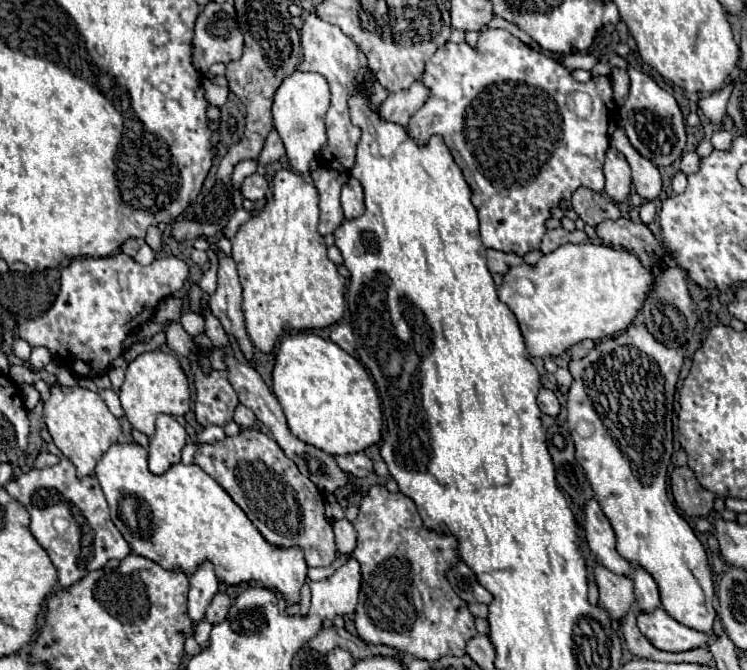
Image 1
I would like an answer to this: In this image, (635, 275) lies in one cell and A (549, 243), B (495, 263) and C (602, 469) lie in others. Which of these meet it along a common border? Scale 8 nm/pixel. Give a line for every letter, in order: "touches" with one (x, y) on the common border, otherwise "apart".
A: touches (565, 244)
B: touches (510, 267)
C: touches (614, 333)

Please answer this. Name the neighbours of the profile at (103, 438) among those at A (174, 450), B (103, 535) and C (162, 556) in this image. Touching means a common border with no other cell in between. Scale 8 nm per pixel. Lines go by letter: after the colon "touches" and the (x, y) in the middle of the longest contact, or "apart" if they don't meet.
A: apart
B: touches (75, 469)
C: touches (102, 455)

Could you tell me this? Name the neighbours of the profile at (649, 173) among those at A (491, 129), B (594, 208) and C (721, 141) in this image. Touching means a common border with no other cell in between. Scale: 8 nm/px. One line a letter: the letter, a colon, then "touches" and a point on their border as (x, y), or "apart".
A: touches (611, 134)
B: apart
C: apart

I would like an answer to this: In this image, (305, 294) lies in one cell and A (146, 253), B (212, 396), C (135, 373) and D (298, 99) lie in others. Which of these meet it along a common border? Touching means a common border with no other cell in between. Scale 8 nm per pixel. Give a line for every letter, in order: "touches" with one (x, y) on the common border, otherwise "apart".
A: apart
B: apart
C: apart
D: touches (296, 171)

